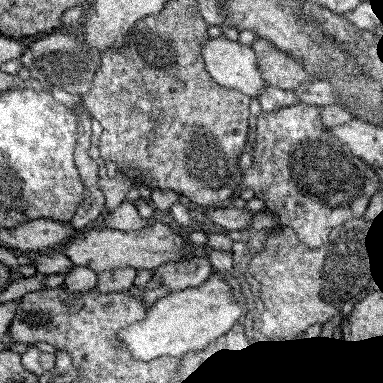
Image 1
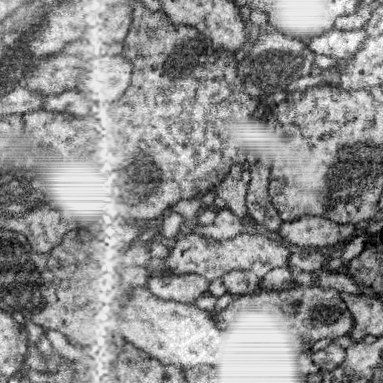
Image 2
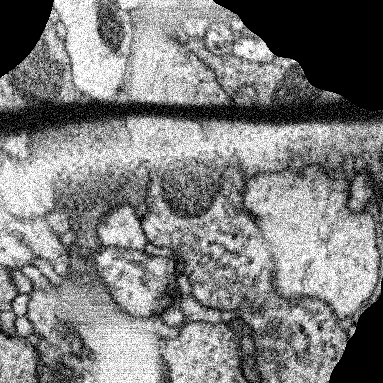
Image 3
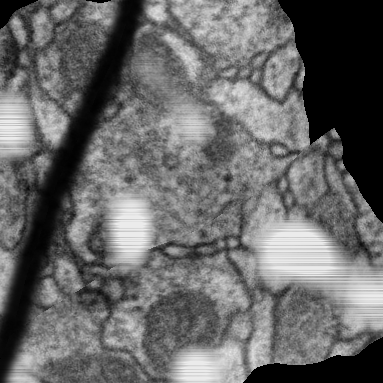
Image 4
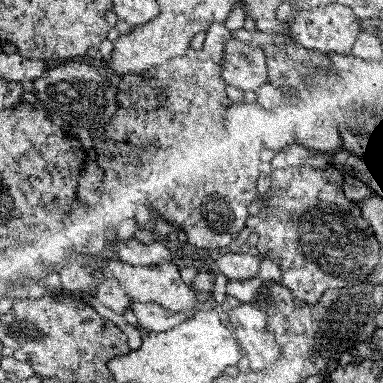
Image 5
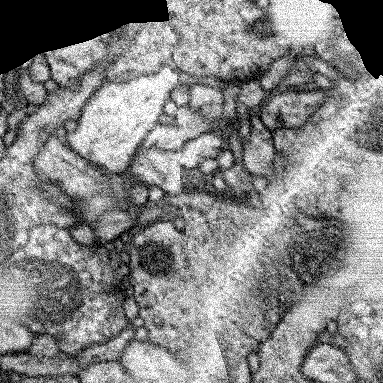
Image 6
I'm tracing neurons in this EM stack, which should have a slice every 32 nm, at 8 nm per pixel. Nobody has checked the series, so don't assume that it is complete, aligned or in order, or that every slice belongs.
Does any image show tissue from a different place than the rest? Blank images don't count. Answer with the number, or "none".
3

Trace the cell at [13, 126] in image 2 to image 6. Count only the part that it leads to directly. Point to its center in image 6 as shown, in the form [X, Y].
[41, 345]

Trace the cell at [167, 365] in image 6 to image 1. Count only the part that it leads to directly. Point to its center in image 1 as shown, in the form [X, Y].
[230, 62]

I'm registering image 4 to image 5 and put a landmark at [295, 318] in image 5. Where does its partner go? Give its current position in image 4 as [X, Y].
[83, 336]

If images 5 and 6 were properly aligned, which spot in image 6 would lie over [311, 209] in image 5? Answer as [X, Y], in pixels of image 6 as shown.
[77, 308]

